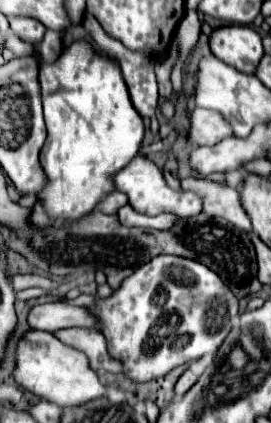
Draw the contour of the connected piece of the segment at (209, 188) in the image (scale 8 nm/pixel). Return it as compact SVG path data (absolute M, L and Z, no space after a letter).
M186 177L180 181L184 191L192 191L202 197L202 211L212 217L224 217L238 229L252 231L250 219L240 205L238 191L208 177Z

